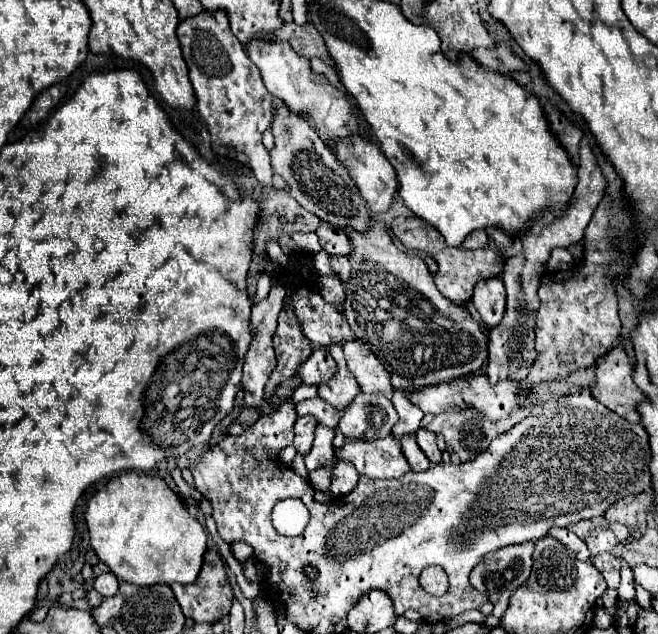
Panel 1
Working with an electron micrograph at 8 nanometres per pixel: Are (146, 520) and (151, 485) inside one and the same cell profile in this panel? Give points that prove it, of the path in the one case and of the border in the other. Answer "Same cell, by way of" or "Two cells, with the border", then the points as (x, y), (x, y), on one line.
Same cell, by way of (155, 503)

